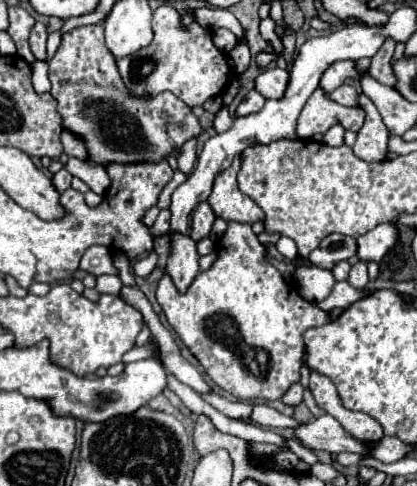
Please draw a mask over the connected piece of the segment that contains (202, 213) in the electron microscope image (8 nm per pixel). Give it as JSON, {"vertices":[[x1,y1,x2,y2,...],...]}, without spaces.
{"vertices":[[202,201,198,203,198,207,194,209,194,215,192,215,192,231,190,231,190,237,194,241,200,241,202,237,206,237,212,229,212,223,214,223,216,215,210,207,208,201]]}

